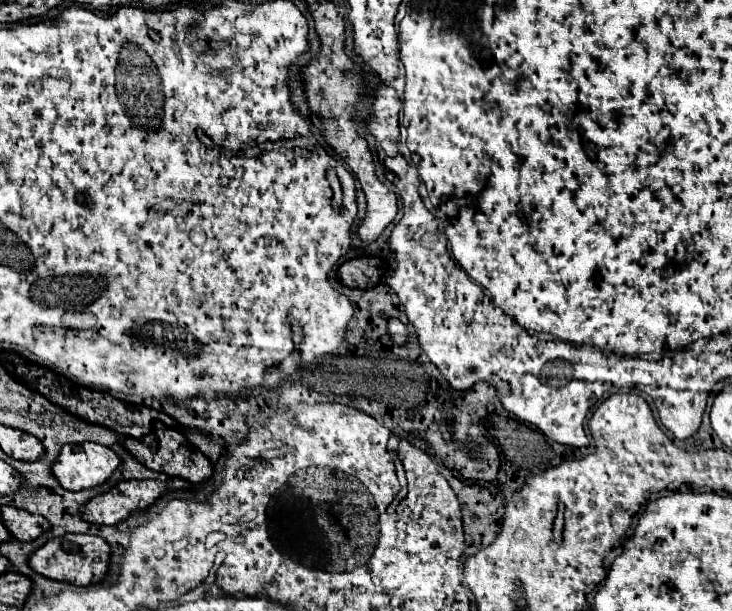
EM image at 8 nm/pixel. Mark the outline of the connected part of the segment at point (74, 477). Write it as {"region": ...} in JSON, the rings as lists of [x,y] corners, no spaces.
{"region":[[[82,442],[62,446],[50,472],[62,488],[78,492],[102,484],[118,466],[120,458],[110,448],[96,442]]]}

